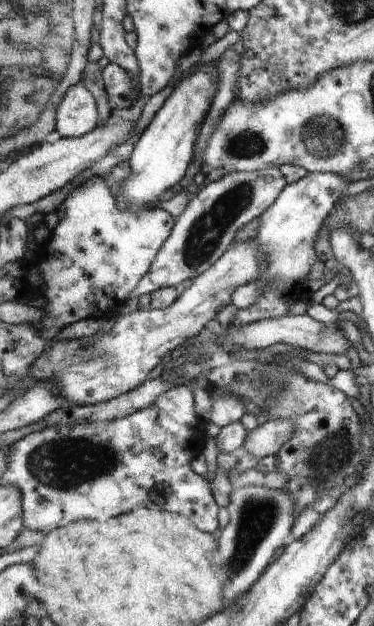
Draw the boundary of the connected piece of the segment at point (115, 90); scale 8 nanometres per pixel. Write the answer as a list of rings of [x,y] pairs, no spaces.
[[[109,63],[103,70],[108,108],[112,112],[130,108],[137,100],[139,80],[132,78],[121,65]]]

